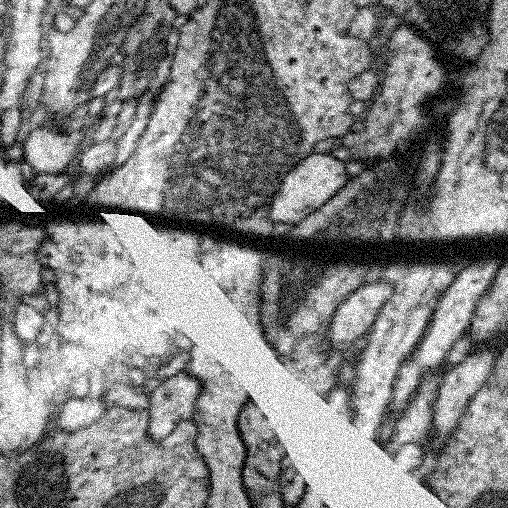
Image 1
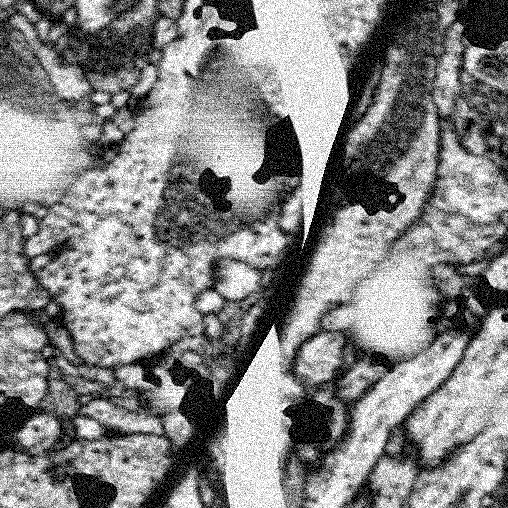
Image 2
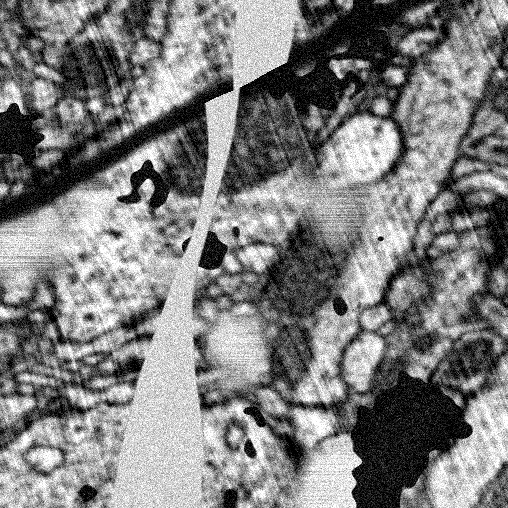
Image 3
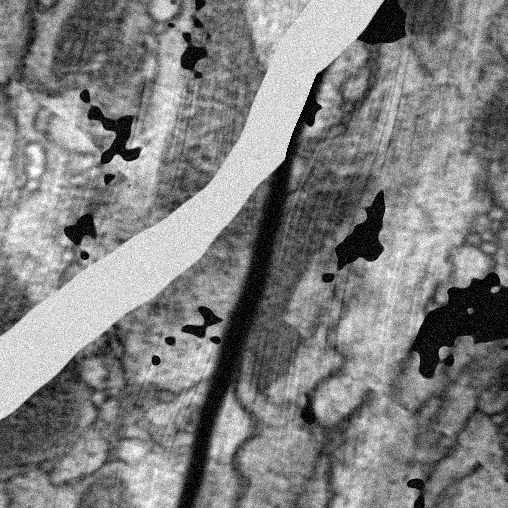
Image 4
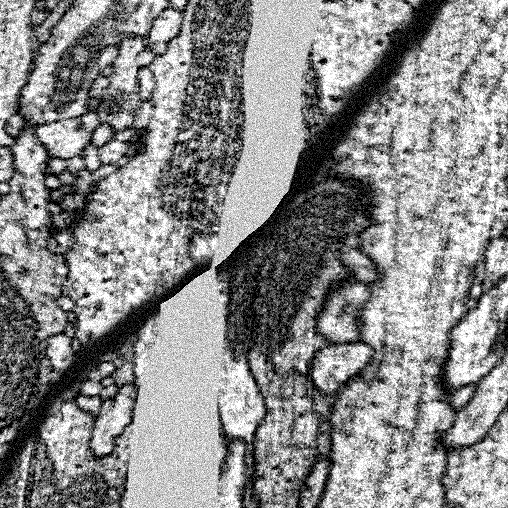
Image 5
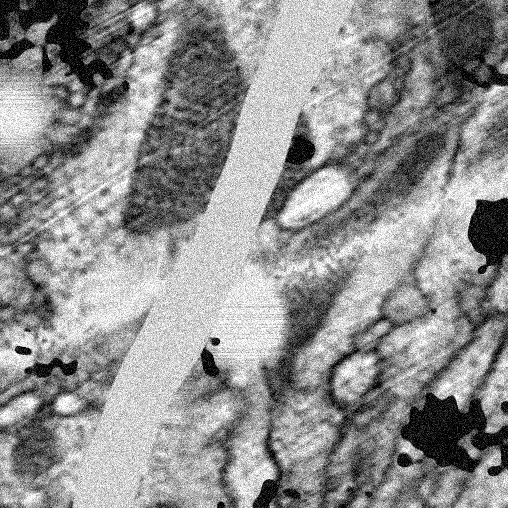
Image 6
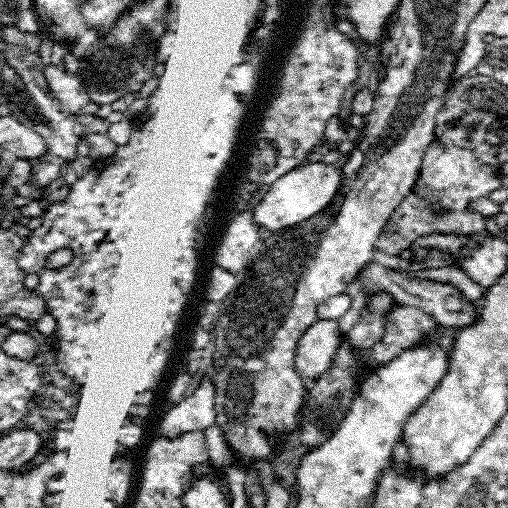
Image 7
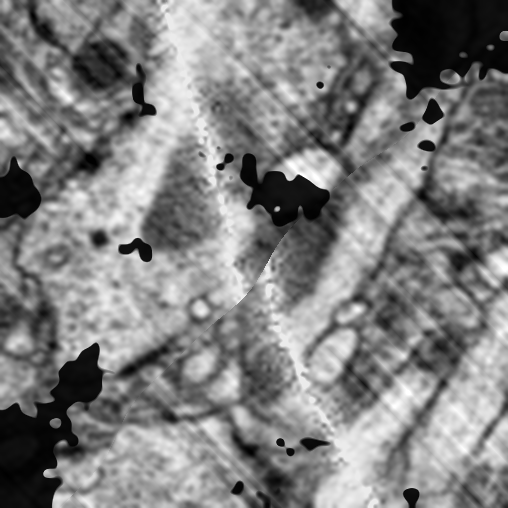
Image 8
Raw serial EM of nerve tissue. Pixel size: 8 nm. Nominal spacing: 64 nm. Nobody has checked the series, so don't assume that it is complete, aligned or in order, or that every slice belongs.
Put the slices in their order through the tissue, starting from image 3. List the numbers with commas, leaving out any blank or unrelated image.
3, 8, 7, 2, 6, 1, 4, 5

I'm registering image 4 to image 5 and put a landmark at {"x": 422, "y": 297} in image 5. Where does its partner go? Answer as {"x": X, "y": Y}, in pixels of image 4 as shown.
{"x": 388, "y": 304}

